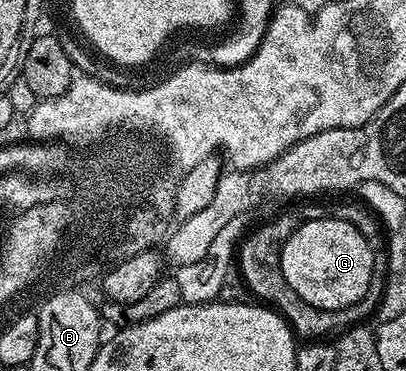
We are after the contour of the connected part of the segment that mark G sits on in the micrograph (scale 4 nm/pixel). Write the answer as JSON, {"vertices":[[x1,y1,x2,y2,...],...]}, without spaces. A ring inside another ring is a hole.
{"vertices":[[328,216,303,222,279,250,279,270,285,275,287,285,293,287,305,303,318,309,344,309,361,300,369,289,374,261,375,251,371,242,361,235,361,231,357,231,357,227,353,227,353,223]]}

